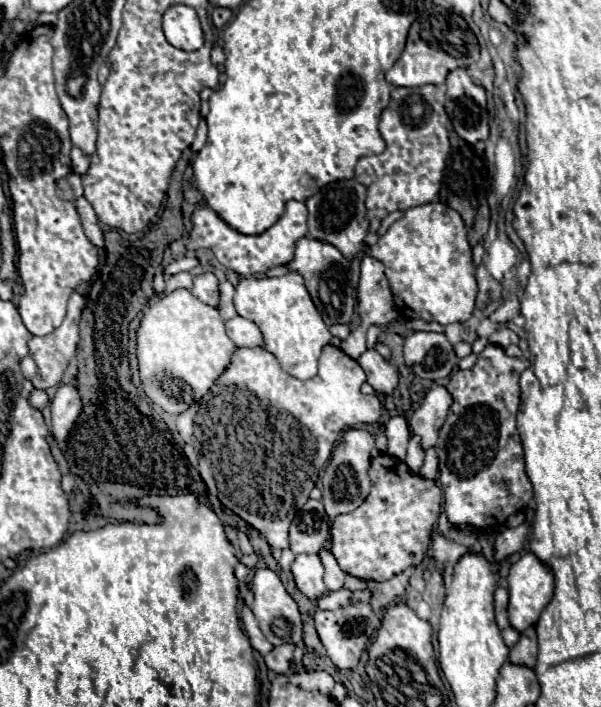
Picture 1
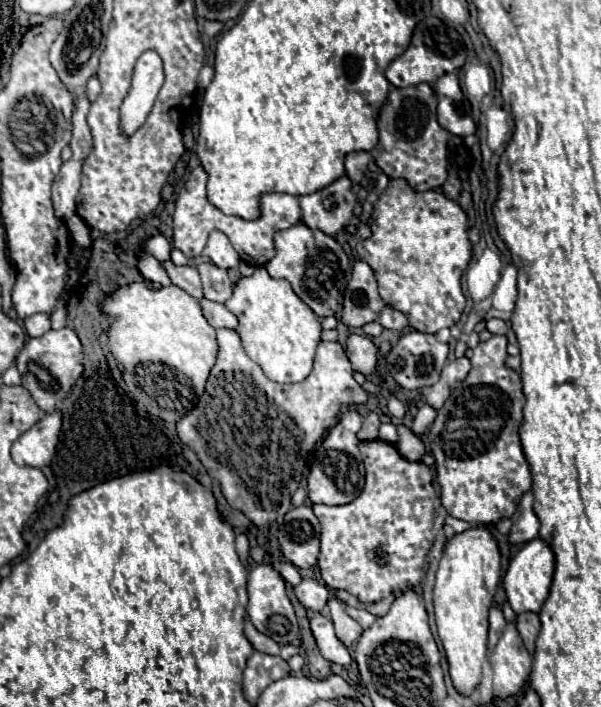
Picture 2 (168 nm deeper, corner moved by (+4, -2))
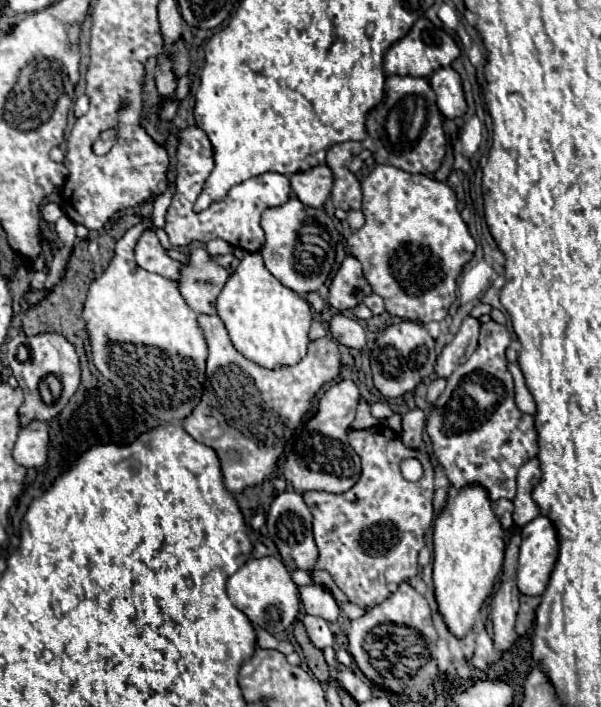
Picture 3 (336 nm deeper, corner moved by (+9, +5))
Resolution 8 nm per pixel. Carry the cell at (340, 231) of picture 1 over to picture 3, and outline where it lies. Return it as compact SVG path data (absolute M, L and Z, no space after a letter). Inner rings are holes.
M319 165L315 169L309 169L307 173L295 173L289 179L291 179L291 189L295 191L297 199L307 207L321 209L325 201L331 199L335 177L327 165Z

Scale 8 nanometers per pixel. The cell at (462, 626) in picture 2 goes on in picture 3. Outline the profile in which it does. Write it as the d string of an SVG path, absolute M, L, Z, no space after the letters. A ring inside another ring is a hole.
M479 485L471 489L455 491L443 507L441 515L433 527L435 559L433 559L433 585L437 609L447 625L447 629L463 639L477 623L479 609L485 599L493 593L493 585L503 567L505 533L493 515L491 501Z

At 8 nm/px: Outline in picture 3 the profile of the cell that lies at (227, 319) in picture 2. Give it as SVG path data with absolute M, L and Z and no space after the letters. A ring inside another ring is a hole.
M193 249L191 261L183 265L183 281L179 281L179 291L195 313L215 315L215 299L227 277L229 273L215 265L205 249Z

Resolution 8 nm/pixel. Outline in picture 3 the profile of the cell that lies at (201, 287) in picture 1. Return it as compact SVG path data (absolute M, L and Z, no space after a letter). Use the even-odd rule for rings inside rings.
M147 229L139 241L137 241L137 247L135 247L135 259L137 263L147 269L147 271L153 271L153 273L159 273L171 281L179 281L181 279L181 269L183 265L175 259L171 259L165 249L161 247L155 231Z

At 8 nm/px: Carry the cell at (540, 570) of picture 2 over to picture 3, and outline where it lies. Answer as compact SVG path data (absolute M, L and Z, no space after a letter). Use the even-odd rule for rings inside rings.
M539 515L521 529L517 561L519 593L539 597L545 591L551 569L557 561L557 551L557 533L547 517Z

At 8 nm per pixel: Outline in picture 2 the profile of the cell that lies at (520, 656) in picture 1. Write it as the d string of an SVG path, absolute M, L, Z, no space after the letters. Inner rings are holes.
M524 612L518 616L518 630L520 630L520 636L522 636L522 642L524 646L534 652L534 642L536 642L536 636L540 632L540 618L536 612Z

